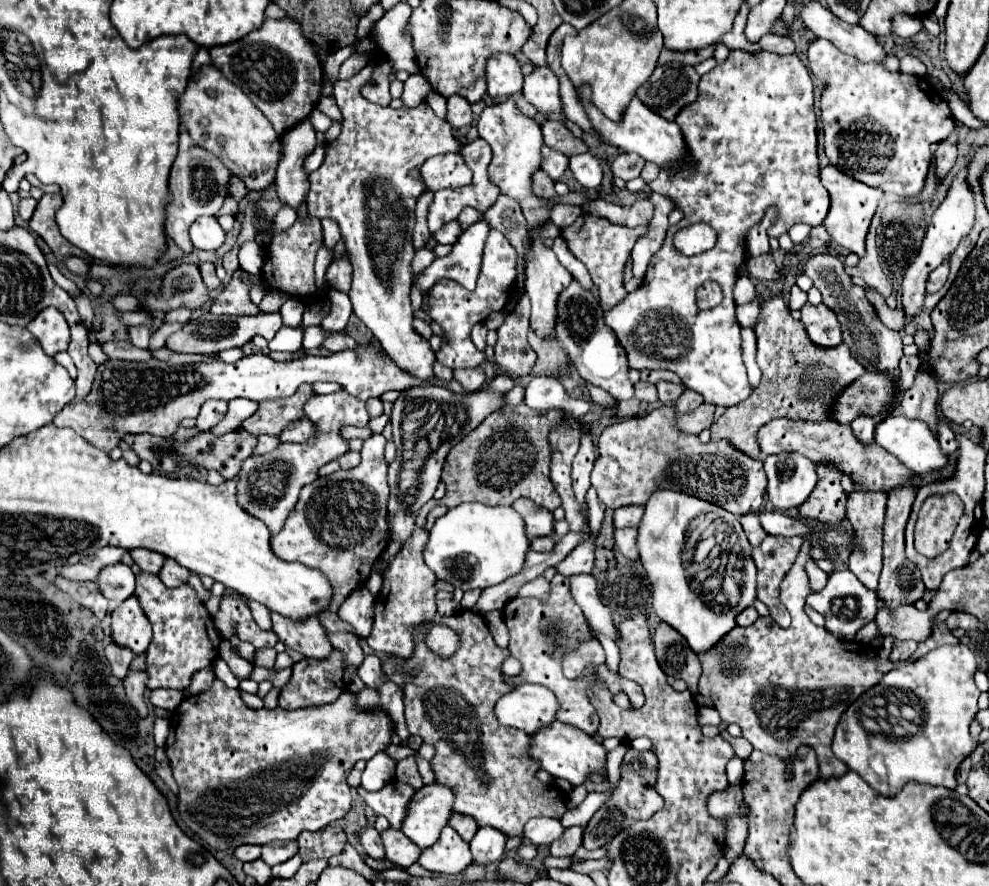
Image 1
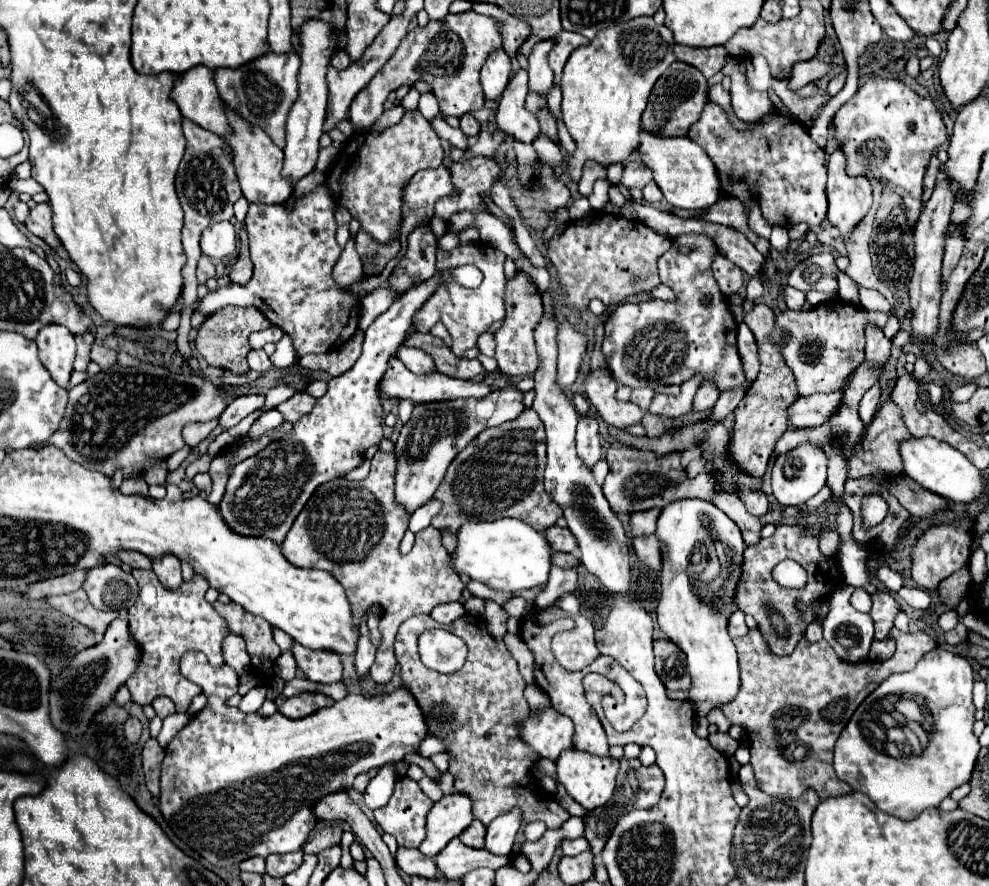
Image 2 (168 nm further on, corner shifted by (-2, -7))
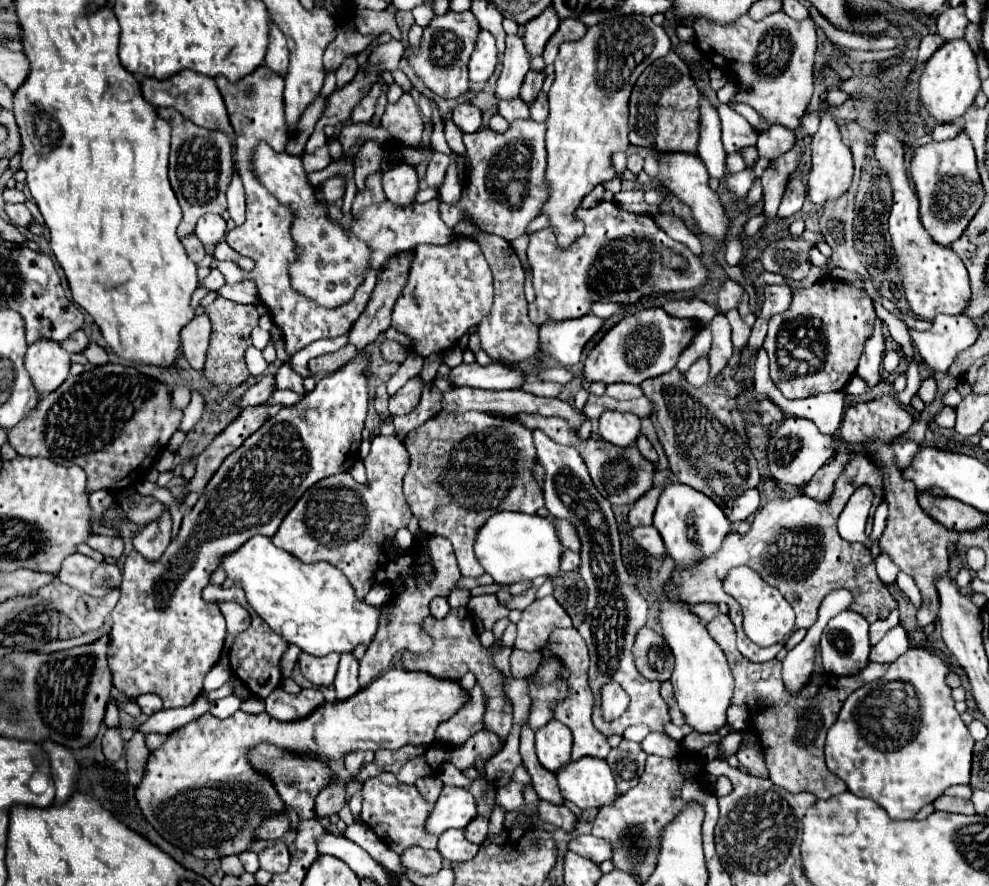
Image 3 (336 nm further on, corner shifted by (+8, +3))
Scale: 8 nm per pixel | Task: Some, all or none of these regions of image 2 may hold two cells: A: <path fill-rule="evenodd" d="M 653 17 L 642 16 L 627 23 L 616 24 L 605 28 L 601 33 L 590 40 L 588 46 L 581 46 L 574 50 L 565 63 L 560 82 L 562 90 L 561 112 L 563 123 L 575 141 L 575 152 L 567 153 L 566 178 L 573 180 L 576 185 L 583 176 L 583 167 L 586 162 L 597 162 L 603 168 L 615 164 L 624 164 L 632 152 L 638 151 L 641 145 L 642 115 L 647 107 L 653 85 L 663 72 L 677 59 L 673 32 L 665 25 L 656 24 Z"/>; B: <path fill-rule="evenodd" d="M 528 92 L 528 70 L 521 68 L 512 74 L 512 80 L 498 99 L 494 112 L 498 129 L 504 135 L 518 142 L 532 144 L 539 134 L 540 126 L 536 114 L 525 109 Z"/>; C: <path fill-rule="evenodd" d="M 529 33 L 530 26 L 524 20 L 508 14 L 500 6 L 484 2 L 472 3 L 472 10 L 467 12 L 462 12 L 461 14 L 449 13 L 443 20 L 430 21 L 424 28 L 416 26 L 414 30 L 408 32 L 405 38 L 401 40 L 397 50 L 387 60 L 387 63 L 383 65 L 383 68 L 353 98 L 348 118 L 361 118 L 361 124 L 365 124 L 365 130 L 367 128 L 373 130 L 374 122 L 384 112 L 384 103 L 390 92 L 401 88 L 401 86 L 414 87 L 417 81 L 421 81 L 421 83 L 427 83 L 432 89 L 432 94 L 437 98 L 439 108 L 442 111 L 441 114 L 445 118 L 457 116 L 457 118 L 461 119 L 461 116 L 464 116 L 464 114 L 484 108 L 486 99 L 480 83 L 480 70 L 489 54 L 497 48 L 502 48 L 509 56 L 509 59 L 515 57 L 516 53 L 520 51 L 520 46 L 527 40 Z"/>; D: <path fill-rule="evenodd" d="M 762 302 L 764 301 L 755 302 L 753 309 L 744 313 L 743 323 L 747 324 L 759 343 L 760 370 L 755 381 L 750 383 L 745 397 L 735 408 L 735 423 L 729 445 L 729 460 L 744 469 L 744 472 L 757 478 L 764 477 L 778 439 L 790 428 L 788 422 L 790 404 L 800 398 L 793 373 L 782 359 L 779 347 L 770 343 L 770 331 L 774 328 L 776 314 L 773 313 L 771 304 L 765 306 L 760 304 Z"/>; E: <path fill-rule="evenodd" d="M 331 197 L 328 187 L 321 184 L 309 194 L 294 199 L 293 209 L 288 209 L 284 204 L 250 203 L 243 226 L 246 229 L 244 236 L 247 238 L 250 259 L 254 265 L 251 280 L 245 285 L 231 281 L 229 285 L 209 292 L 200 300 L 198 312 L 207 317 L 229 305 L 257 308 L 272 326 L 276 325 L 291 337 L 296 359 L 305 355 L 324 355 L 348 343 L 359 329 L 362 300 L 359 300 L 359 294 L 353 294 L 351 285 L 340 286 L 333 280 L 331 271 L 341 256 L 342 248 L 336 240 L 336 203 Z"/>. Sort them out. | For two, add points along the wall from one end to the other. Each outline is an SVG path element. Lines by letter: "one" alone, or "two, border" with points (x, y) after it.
A: one
B: one
C: two, border (472, 10), (478, 14), (487, 15), (497, 22), (502, 47)
D: one
E: one

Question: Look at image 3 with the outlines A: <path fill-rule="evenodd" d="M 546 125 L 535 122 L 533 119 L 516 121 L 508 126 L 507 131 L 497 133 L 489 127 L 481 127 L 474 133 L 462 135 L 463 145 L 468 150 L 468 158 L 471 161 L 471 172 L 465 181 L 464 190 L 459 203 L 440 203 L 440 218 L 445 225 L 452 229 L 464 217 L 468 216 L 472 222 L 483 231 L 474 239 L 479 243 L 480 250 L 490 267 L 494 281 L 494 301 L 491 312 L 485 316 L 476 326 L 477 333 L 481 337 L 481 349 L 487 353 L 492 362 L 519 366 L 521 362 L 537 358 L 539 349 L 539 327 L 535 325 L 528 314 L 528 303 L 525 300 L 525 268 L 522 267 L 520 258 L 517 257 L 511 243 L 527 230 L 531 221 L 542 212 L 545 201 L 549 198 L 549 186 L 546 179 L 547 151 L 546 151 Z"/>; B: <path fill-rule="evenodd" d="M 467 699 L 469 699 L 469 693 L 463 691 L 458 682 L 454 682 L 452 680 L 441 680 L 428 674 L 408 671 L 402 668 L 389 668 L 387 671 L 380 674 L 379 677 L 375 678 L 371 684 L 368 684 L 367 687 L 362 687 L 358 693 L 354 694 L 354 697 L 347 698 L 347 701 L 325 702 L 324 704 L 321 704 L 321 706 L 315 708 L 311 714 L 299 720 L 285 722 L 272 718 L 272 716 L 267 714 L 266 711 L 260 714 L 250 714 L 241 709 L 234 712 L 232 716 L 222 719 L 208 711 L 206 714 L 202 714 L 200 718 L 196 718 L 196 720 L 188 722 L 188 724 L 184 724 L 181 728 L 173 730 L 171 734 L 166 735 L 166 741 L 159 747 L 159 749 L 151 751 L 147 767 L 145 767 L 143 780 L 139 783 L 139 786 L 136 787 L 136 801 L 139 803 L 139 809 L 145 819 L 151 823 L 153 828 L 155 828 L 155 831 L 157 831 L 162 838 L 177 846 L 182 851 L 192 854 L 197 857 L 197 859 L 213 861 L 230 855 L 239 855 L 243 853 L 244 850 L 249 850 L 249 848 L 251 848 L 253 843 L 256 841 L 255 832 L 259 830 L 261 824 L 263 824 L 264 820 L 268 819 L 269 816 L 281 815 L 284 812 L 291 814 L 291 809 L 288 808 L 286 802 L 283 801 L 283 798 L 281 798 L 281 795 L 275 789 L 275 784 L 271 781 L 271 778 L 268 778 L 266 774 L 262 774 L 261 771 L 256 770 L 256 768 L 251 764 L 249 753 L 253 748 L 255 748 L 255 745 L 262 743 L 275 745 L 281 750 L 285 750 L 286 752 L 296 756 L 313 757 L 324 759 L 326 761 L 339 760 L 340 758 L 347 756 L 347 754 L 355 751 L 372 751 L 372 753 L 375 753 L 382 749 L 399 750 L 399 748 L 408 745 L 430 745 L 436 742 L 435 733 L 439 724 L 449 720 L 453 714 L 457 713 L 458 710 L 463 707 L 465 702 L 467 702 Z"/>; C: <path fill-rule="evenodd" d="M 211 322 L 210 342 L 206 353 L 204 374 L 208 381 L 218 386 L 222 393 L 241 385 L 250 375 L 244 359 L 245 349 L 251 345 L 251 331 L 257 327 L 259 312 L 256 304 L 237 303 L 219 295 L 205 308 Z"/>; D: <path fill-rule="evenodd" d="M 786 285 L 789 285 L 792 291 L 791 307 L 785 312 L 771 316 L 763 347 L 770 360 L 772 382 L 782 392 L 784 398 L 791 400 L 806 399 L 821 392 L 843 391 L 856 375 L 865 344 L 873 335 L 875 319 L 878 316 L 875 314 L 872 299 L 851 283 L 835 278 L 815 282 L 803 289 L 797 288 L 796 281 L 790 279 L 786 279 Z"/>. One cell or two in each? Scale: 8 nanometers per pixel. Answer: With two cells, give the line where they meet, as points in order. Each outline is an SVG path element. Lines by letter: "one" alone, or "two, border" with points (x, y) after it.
A: two, border (483, 233), (495, 233), (509, 242)
B: one
C: one
D: one

